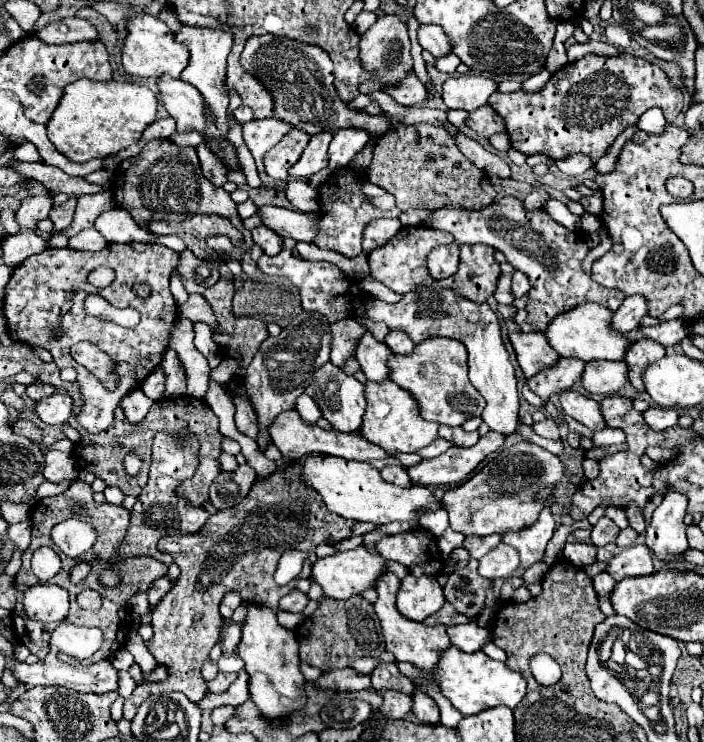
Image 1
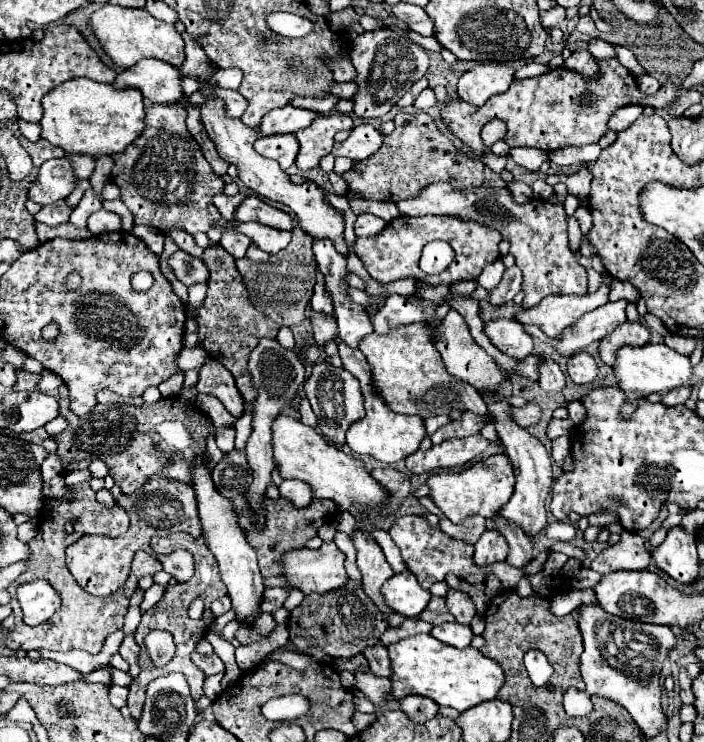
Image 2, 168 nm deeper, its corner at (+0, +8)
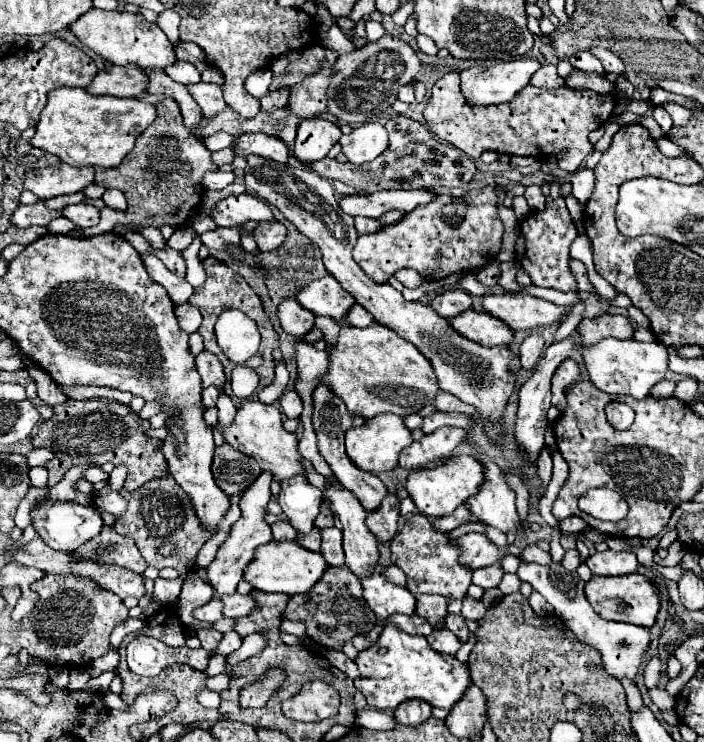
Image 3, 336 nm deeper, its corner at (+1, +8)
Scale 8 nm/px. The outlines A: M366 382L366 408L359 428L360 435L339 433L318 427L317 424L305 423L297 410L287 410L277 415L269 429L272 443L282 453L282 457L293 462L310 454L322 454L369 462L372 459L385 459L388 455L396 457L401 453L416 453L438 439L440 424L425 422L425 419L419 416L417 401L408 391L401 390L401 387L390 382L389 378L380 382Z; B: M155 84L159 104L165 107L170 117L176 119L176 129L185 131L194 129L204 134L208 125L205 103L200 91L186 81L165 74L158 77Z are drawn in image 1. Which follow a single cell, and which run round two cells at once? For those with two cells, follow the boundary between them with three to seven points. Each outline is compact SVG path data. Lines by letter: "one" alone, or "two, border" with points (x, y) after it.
A: two, border (360, 433), (362, 437), (375, 444), (386, 455)
B: one

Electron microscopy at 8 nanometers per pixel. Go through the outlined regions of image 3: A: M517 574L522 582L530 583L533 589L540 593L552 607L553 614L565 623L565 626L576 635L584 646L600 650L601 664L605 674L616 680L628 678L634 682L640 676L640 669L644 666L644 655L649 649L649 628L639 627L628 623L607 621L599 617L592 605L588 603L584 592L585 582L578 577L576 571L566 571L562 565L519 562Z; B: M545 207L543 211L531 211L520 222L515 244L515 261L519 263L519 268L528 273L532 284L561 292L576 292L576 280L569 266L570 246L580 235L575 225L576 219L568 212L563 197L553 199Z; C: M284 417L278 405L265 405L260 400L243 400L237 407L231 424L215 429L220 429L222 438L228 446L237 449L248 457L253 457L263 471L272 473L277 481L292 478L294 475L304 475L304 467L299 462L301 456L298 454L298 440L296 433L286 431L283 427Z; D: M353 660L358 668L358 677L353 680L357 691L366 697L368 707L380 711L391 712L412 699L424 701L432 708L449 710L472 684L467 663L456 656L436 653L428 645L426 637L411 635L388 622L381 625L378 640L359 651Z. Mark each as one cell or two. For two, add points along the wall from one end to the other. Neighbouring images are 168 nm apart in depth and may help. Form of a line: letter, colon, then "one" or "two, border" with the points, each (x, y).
A: one
B: one
C: one
D: one

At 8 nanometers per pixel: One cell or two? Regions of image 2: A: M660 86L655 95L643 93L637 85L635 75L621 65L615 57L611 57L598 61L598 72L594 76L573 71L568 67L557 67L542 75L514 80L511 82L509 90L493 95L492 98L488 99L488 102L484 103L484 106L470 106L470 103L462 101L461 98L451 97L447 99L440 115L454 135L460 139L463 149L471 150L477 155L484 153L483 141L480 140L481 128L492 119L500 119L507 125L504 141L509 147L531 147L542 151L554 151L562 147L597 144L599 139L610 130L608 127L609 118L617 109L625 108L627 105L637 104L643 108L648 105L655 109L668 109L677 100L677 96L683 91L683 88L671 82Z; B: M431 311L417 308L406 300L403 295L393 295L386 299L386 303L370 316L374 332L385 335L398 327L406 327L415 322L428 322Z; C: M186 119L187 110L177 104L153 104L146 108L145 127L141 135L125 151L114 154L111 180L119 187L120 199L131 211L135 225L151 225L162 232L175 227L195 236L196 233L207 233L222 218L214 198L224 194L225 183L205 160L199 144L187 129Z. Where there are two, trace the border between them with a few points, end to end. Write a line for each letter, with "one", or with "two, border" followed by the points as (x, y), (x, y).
A: one
B: one
C: one

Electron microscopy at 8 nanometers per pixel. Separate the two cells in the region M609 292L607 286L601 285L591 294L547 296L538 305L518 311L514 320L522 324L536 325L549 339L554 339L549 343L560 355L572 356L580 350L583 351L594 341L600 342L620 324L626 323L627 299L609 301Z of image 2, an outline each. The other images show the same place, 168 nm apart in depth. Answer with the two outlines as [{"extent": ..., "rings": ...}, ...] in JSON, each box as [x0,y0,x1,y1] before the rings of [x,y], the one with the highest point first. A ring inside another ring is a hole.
[{"extent":[514,285,609,340],"rings":[[[601,285],[591,294],[547,296],[538,305],[518,311],[514,320],[536,325],[549,339],[559,340],[582,315],[605,305],[609,292],[607,286]]]},{"extent":[549,299,627,356],"rings":[[[627,299],[607,300],[605,305],[582,315],[571,328],[564,331],[562,338],[549,343],[563,356],[572,356],[580,350],[583,351],[594,341],[600,342],[620,324],[626,323],[627,305]]]}]

